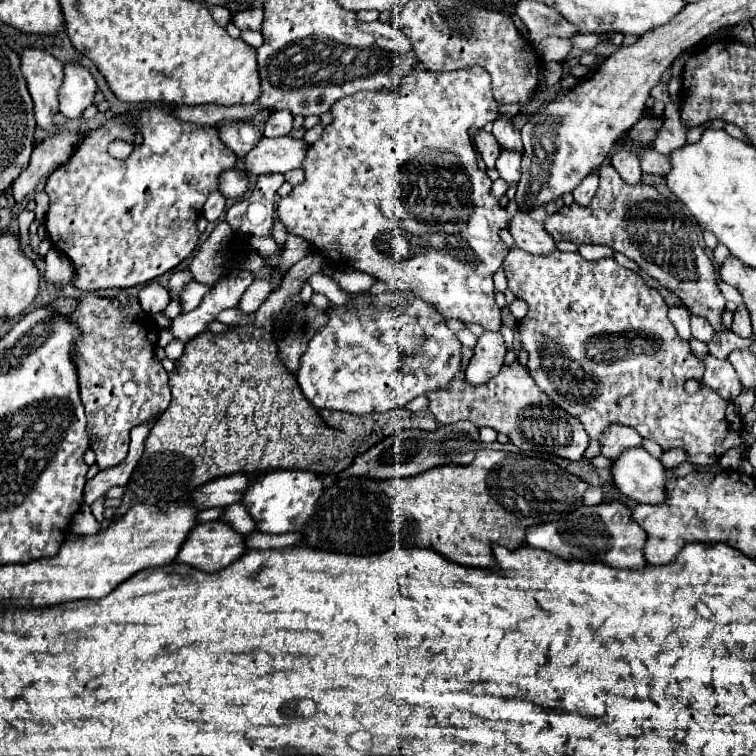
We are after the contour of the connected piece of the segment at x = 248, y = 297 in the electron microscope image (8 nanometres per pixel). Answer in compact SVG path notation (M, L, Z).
M253 281L247 291L243 293L241 301L239 301L239 309L243 313L251 313L251 311L257 311L259 305L269 297L269 293L273 291L273 285L269 281Z

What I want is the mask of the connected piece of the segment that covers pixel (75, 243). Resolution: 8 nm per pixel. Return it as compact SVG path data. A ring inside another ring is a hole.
M171 107L139 109L133 111L133 115L139 115L139 123L143 125L139 137L137 133L119 127L115 119L109 119L103 127L91 131L91 135L81 141L73 157L65 165L59 165L45 185L49 195L45 229L55 249L73 261L77 271L73 285L83 291L145 285L147 281L177 267L197 247L201 235L197 231L197 219L201 217L205 199L219 187L221 171L235 167L235 153L219 141L215 127L207 129L193 123L181 123L171 115ZM115 139L123 139L133 145L131 155L123 161L111 157L107 151L107 145ZM177 155L191 155L191 163L177 159Z

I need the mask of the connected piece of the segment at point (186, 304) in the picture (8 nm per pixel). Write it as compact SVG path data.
M191 281L191 283L185 287L183 295L181 295L181 313L189 313L189 311L197 309L199 303L201 303L201 299L203 299L203 295L205 295L209 289L211 289L209 285L201 285L201 283L197 283L197 281Z

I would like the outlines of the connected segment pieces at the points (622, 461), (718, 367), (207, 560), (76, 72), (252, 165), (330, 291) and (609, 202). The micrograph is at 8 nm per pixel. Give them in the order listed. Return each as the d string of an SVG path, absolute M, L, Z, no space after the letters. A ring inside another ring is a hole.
M643 447L625 451L613 461L613 481L635 503L659 505L667 499L667 469Z
M691 339L689 345L695 351L695 355L705 363L703 383L709 383L709 387L715 389L723 399L733 401L743 389L737 379L737 373L733 371L733 365L729 365L727 361L721 361L721 359L713 359L713 355L709 355L709 351L707 351L707 343Z
M209 521L189 533L181 553L177 555L177 563L213 573L235 563L235 559L245 551L249 549L241 533L233 531L225 521Z
M65 65L65 79L59 89L61 113L69 119L79 119L83 111L93 105L97 83L81 65Z
M263 137L247 155L245 155L245 171L249 175L269 175L269 173L287 173L291 169L301 167L307 145L301 139Z
M323 273L311 275L311 277L307 279L307 283L313 287L315 293L323 293L323 295L331 301L331 305L343 305L343 303L347 303L347 301L353 297L353 295L343 293L343 291L331 281L331 277L327 277L327 275L323 275Z
M609 163L601 165L599 177L601 183L597 195L587 207L573 203L571 207L559 209L545 221L545 229L553 235L553 239L573 241L577 245L601 243L613 251L625 253L643 271L655 277L661 287L675 293L687 309L693 311L693 315L707 319L715 331L729 331L721 321L725 299L717 285L717 269L699 247L701 227L687 207L677 199L663 197L655 187L643 183L629 187Z

